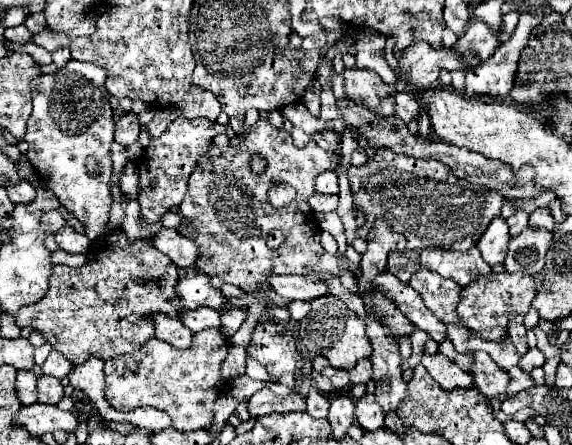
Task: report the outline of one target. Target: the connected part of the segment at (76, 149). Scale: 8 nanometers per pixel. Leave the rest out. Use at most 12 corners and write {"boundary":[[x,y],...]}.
{"boundary":[[101,66],[31,82],[27,156],[105,234],[115,122]]}

